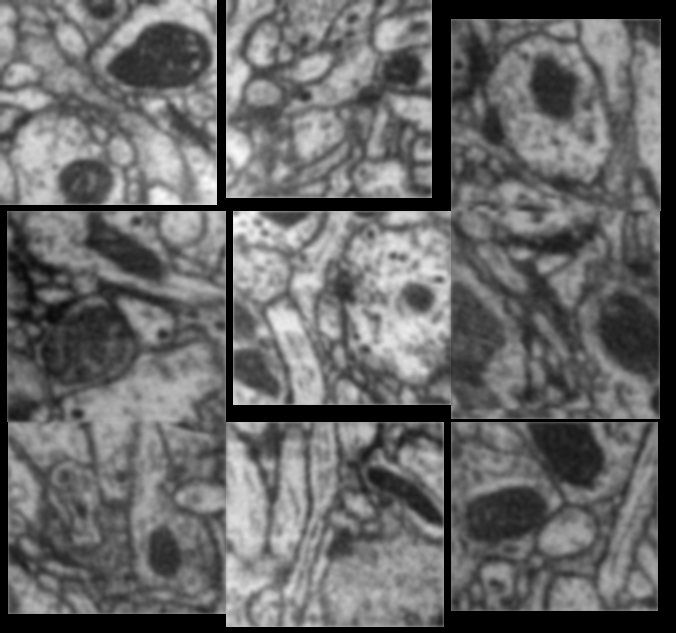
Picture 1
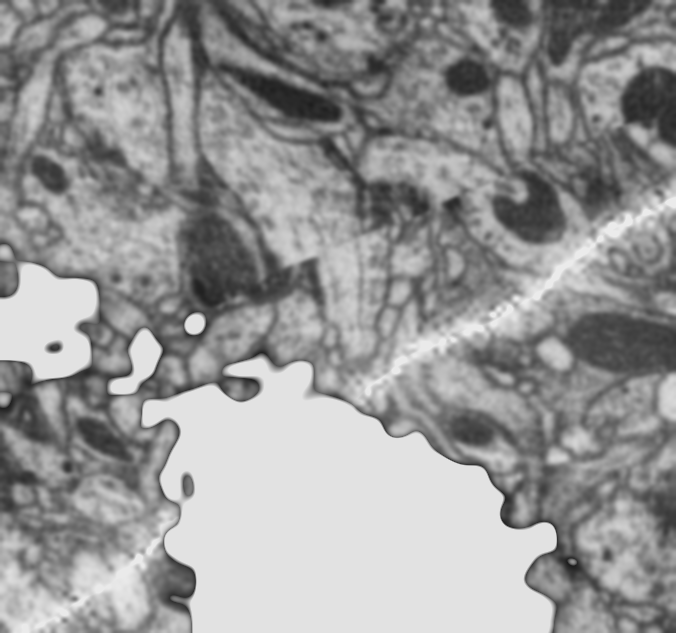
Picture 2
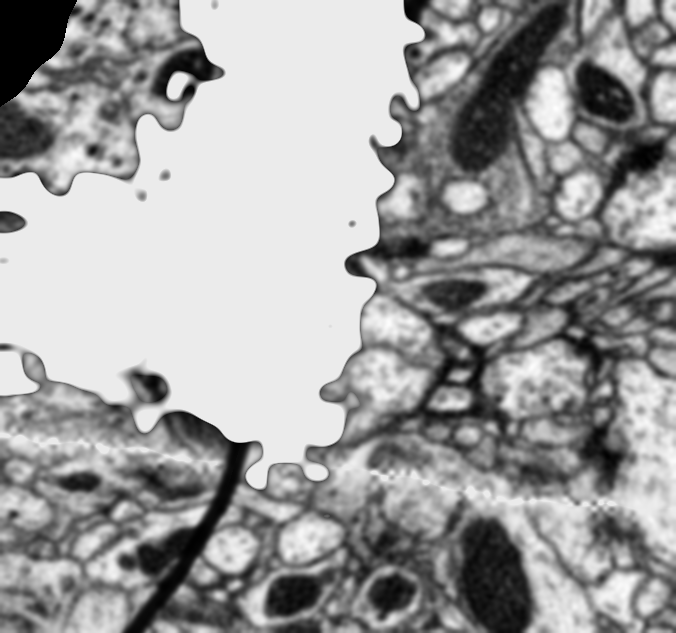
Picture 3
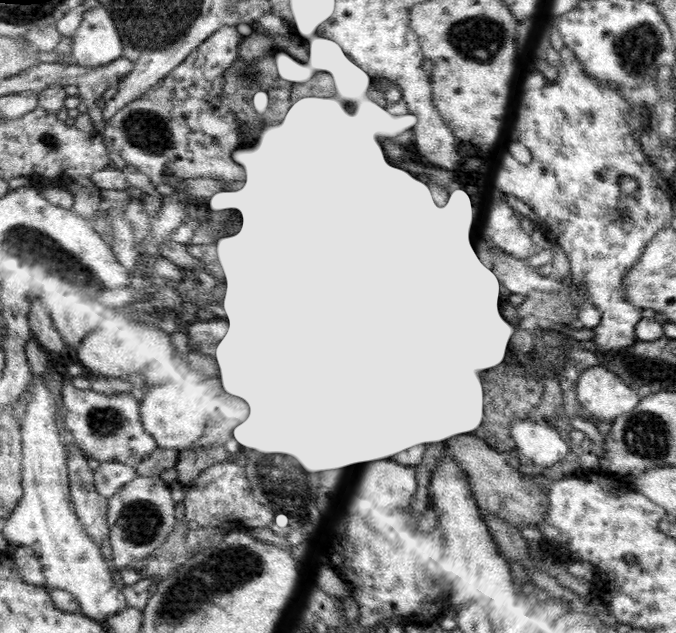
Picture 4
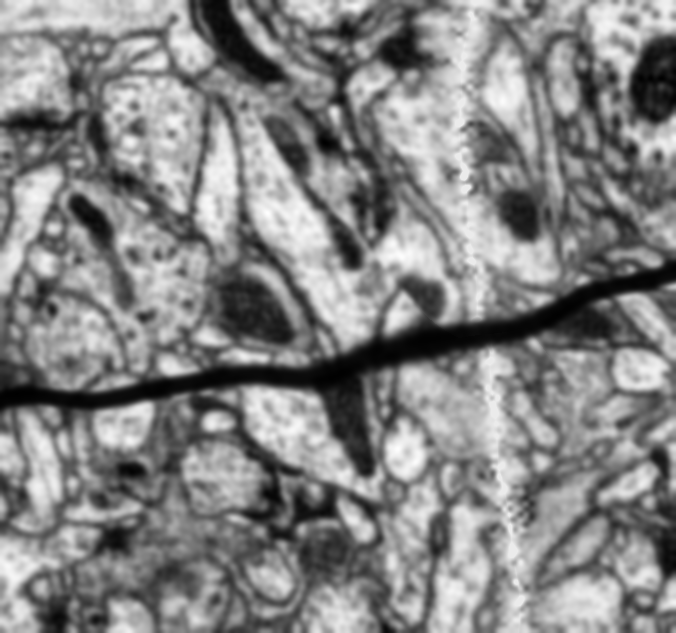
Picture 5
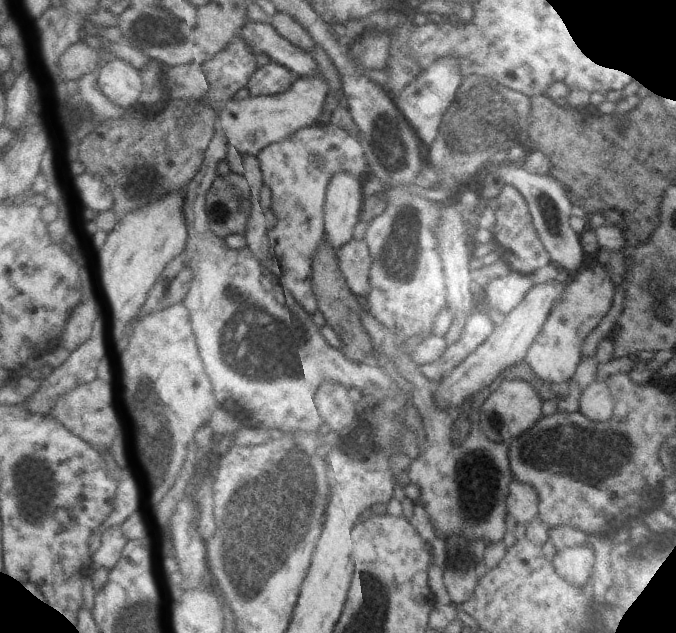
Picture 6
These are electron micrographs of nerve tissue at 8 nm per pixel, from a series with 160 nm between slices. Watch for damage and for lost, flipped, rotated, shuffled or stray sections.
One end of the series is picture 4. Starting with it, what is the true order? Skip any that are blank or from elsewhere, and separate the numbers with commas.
4, 3, 2, 5, 1, 6

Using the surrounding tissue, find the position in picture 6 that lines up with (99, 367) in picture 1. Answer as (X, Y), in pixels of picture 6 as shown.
(489, 100)

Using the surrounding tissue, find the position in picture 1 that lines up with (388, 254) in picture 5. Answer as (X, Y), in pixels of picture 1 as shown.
(155, 18)

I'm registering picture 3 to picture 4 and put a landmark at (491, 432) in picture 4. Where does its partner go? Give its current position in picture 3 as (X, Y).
(537, 221)

